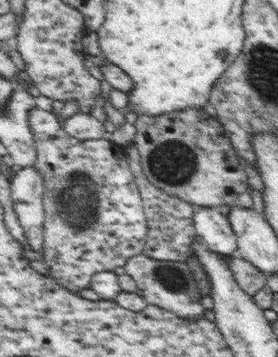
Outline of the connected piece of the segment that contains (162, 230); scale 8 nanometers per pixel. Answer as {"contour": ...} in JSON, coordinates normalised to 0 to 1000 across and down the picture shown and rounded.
{"contour":[[[482,403],[442,415],[442,420],[453,429],[460,459],[489,493],[518,585],[529,588],[532,661],[511,709],[565,731],[665,734],[669,723],[694,711],[687,681],[716,667],[694,619],[701,577],[651,555],[579,538],[572,527],[561,527],[514,496],[507,437],[500,437],[500,420]]]}

